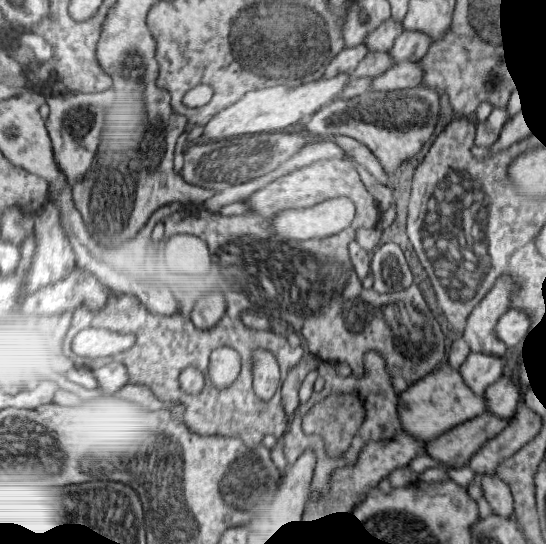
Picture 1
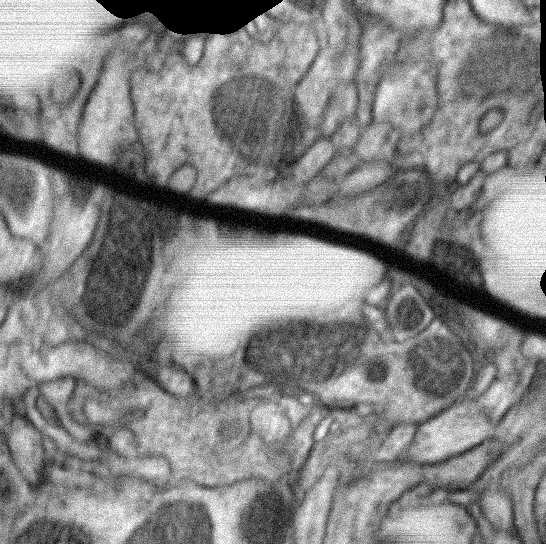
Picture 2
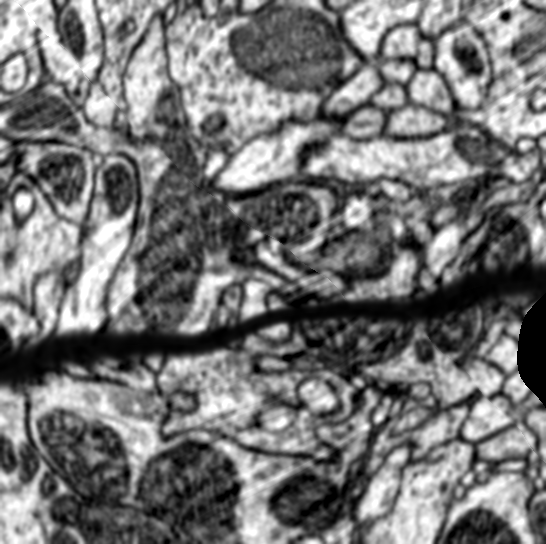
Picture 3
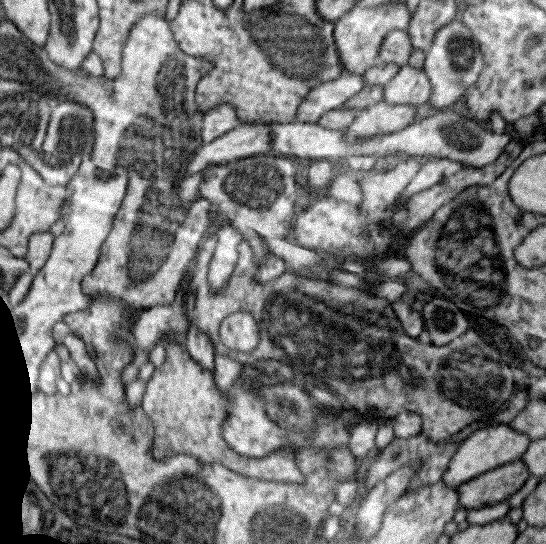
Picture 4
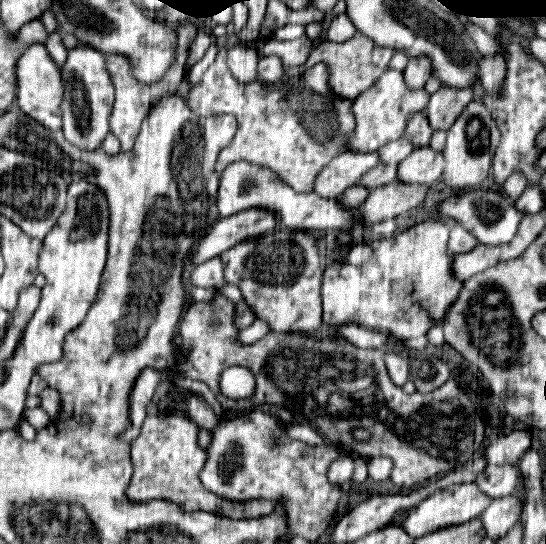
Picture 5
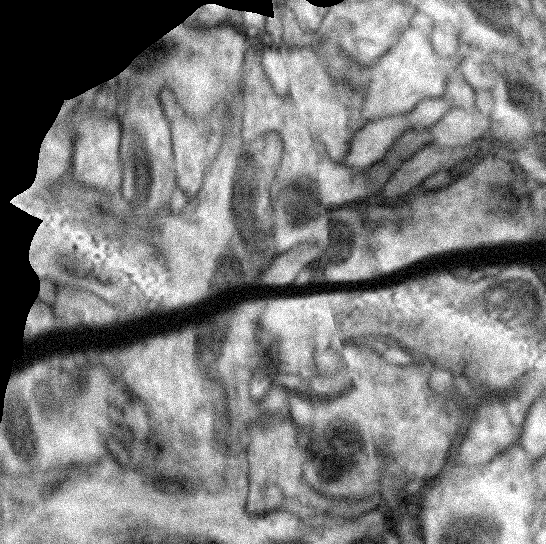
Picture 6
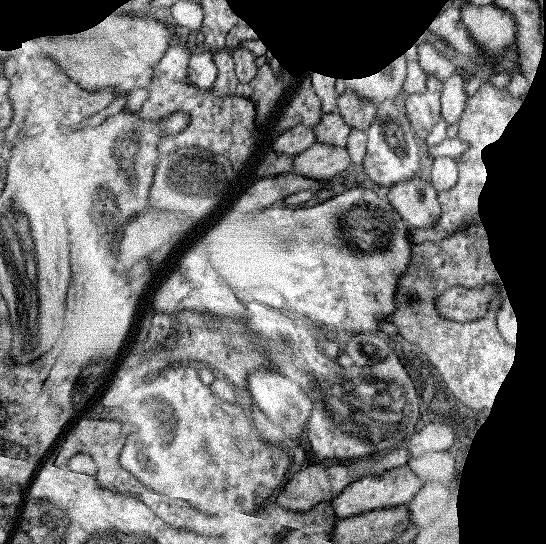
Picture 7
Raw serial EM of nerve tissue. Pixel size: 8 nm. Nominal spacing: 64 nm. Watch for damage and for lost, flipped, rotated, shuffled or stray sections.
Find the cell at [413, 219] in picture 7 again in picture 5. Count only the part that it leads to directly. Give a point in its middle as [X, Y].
[488, 216]

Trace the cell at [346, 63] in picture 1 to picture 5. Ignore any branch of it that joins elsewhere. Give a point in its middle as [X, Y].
[346, 169]

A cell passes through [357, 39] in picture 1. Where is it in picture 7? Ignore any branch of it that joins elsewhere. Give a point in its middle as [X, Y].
[333, 132]

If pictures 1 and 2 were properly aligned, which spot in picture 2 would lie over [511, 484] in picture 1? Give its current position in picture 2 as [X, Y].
[514, 503]

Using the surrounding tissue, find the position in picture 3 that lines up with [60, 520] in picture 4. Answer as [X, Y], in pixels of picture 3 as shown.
[61, 484]

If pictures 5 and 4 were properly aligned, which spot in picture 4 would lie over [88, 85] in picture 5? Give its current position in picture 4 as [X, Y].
[74, 6]

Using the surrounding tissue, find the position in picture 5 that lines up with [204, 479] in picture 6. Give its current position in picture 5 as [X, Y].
[89, 455]

